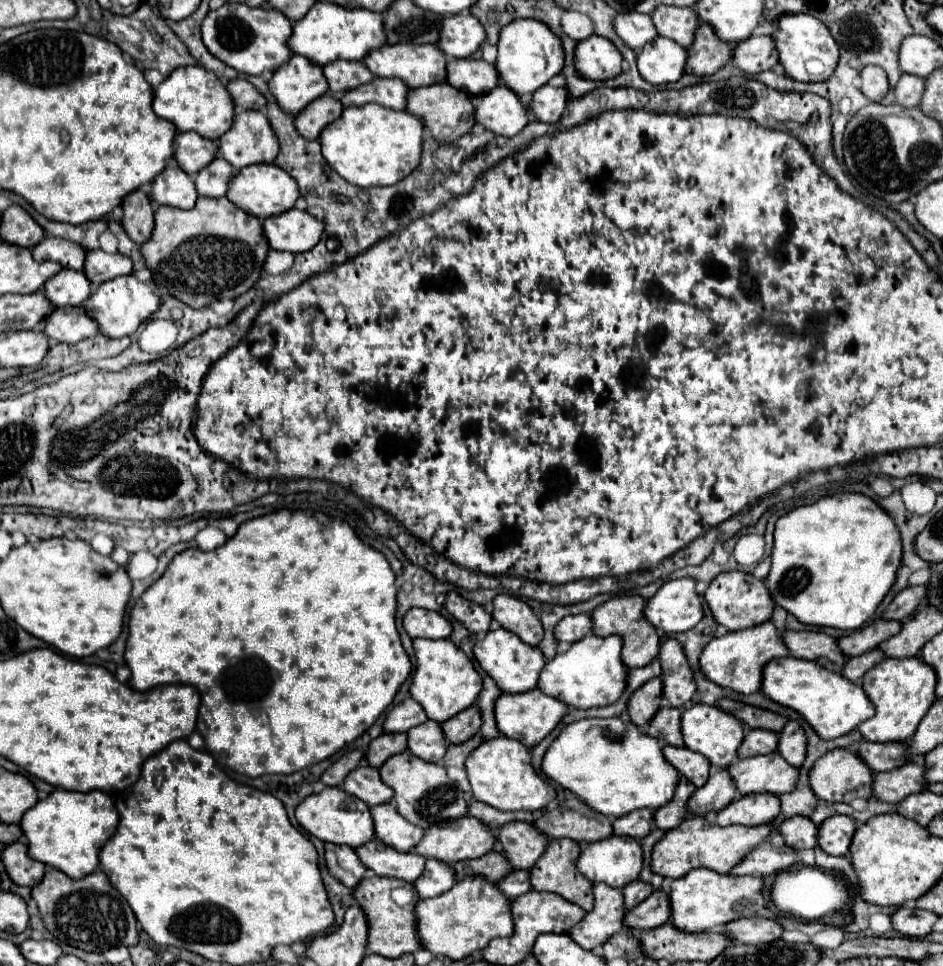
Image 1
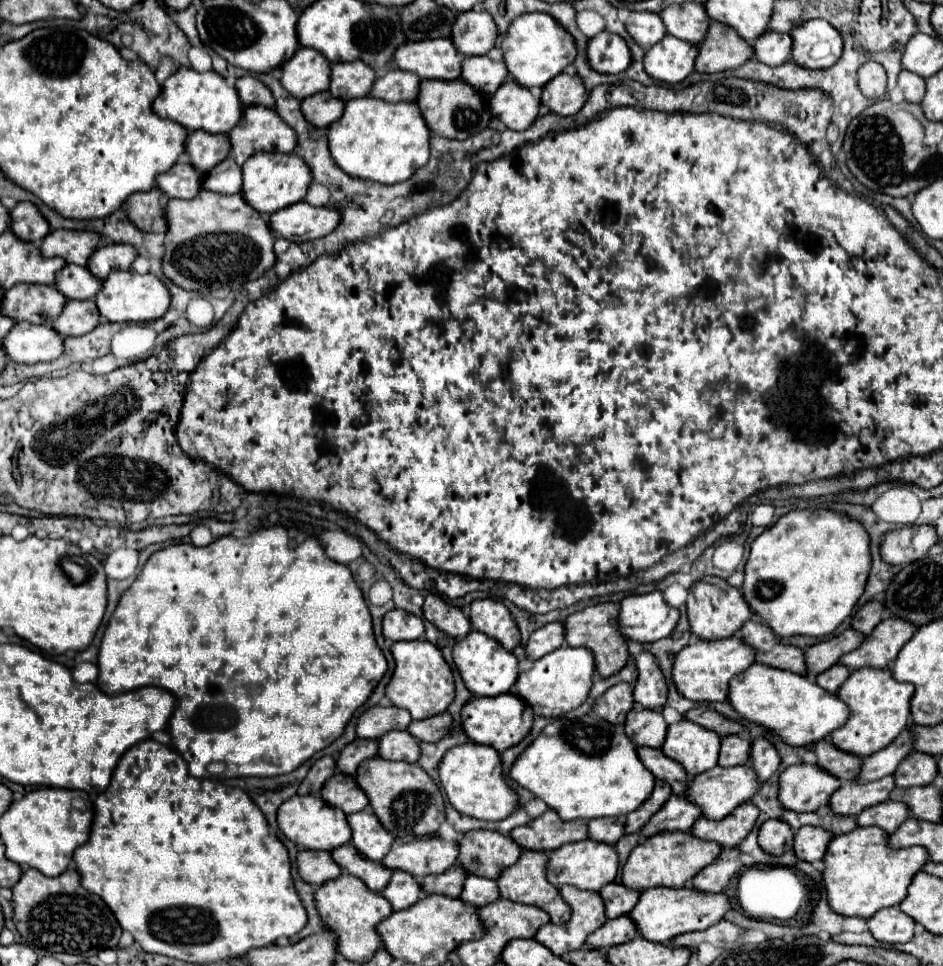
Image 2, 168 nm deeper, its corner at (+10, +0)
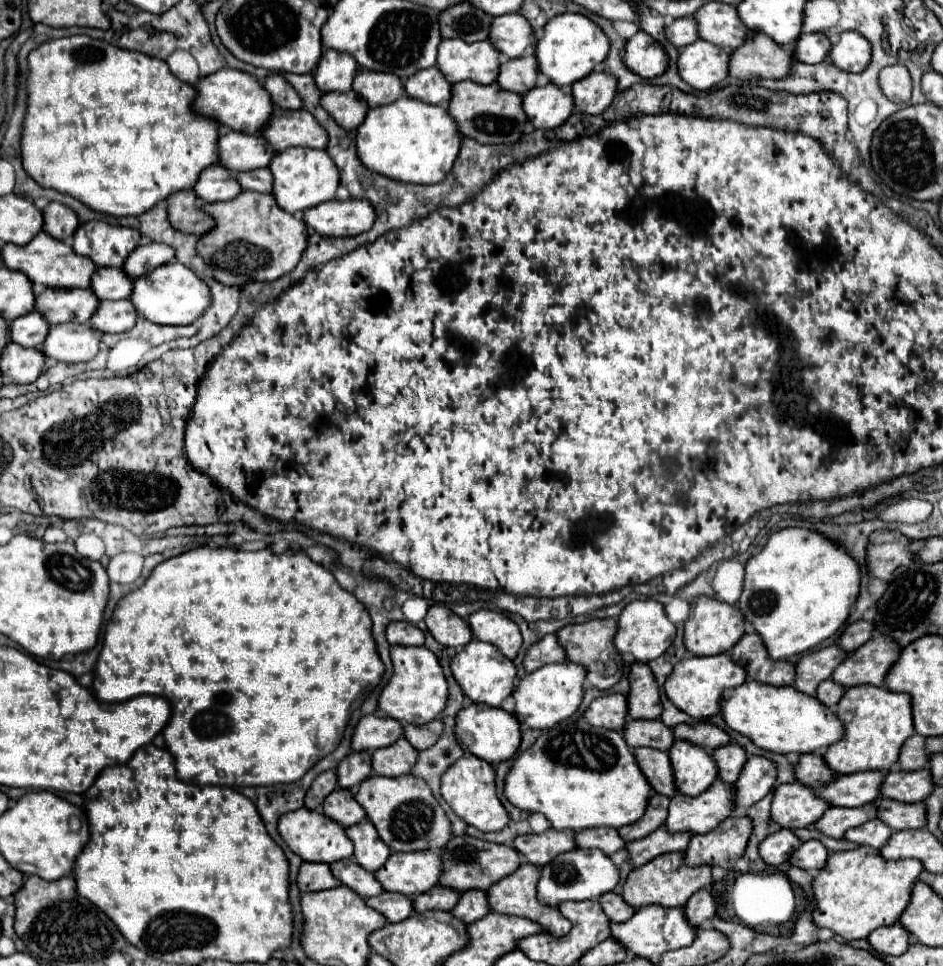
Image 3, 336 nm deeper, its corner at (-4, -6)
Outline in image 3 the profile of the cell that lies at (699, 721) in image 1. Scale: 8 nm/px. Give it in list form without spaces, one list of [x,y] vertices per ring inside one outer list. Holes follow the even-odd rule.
[[[674,742],[668,750],[668,756],[678,794],[698,796],[718,776],[718,768],[710,750],[702,750],[690,742]]]

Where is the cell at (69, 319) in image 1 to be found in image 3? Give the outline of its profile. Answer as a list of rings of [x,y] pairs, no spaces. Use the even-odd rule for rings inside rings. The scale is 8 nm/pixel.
[[[106,300],[100,302],[96,314],[92,316],[90,324],[100,332],[126,332],[138,320],[138,310],[130,300]]]

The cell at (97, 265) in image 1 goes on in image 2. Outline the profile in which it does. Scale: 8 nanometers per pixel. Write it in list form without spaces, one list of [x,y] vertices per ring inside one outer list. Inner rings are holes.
[[[106,244],[100,246],[88,260],[86,268],[100,280],[104,280],[112,270],[128,270],[138,252],[128,244]]]

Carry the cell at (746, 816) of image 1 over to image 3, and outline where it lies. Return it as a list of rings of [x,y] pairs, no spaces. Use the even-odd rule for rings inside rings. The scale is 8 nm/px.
[[[730,816],[718,828],[696,834],[684,852],[684,862],[688,866],[720,866],[724,870],[734,870],[736,860],[744,854],[746,842],[750,838],[752,824],[746,816]]]

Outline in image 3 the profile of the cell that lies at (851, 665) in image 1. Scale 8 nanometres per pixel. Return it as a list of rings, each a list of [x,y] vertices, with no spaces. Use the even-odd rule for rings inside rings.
[[[824,680],[824,682],[820,682],[820,686],[818,686],[818,690],[816,690],[816,698],[818,698],[824,706],[828,706],[830,710],[834,710],[834,706],[836,706],[838,700],[842,698],[844,690],[846,690],[844,686],[840,686],[840,684],[832,682],[832,680]]]

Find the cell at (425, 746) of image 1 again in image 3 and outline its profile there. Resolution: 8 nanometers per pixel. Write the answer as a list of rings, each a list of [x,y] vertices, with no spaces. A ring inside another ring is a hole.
[[[398,738],[398,742],[372,752],[372,772],[378,776],[404,776],[412,770],[416,754],[406,738]]]

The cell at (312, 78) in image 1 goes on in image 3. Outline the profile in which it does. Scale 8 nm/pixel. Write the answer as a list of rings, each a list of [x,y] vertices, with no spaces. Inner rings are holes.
[[[326,50],[314,70],[314,80],[322,92],[348,92],[358,70],[360,66],[352,54]]]

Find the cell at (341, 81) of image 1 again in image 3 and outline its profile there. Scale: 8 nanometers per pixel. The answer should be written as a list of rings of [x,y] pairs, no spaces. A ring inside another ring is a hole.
[[[360,70],[354,80],[354,92],[360,94],[368,106],[384,106],[392,104],[400,96],[404,96],[404,84],[396,74],[376,72],[376,70]]]

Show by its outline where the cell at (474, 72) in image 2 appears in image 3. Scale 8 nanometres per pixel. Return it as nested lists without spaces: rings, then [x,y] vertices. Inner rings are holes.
[[[534,56],[514,58],[514,60],[506,60],[500,66],[498,84],[506,90],[526,94],[526,90],[532,90],[536,86],[538,74],[540,74],[540,70],[538,70]]]

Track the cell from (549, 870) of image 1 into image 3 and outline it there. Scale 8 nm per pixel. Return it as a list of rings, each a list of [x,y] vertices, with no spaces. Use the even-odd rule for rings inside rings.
[[[520,864],[518,870],[506,878],[502,878],[500,882],[496,882],[494,886],[490,886],[490,890],[486,890],[488,894],[488,906],[492,912],[498,912],[498,914],[510,914],[510,916],[524,916],[524,918],[530,918],[532,922],[538,922],[544,932],[548,934],[554,934],[554,936],[566,936],[572,928],[572,924],[558,912],[558,908],[550,908],[550,906],[544,906],[536,900],[536,882],[540,878],[540,868],[536,866],[530,866],[530,864]]]

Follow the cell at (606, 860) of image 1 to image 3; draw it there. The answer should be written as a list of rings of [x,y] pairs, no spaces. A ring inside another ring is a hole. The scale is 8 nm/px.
[[[570,850],[554,858],[550,864],[542,866],[536,894],[538,894],[538,902],[546,906],[558,906],[566,900],[572,900],[572,902],[596,900],[600,894],[612,892],[618,880],[620,880],[618,868],[600,850]]]

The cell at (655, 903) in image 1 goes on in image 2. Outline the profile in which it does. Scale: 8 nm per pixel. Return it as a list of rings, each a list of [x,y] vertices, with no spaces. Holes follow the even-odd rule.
[[[624,914],[616,920],[608,920],[602,928],[598,928],[592,936],[588,936],[586,944],[588,944],[588,948],[610,948],[616,944],[630,942],[636,936],[638,936],[636,924],[632,924],[632,918],[628,914]]]

